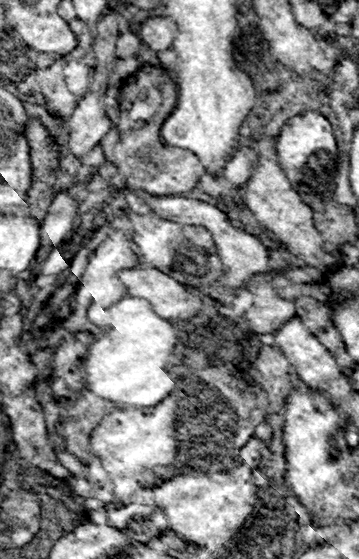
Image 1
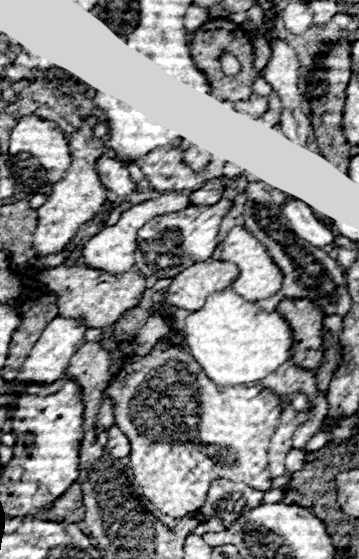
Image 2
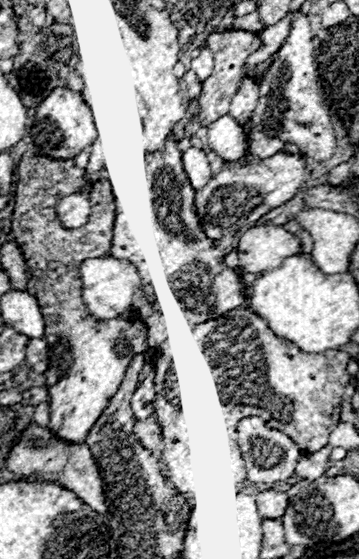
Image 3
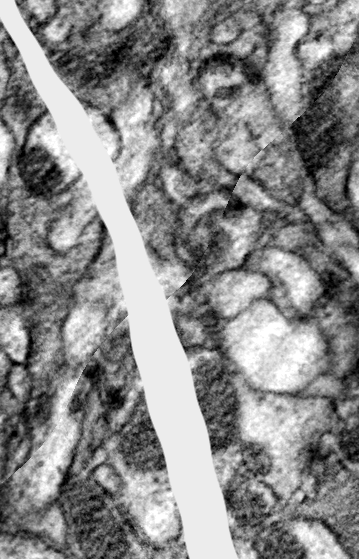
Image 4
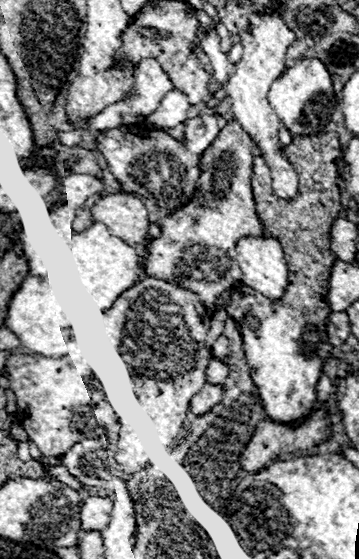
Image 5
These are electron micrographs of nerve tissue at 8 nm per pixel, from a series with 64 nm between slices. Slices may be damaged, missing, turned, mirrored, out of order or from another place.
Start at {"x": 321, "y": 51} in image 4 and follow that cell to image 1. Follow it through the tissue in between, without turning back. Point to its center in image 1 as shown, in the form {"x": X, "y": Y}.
{"x": 78, "y": 78}

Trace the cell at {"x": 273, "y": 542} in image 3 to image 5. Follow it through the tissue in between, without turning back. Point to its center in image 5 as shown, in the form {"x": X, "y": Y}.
{"x": 92, "y": 546}

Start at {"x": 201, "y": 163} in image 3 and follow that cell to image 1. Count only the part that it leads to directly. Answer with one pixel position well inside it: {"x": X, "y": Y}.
{"x": 246, "y": 162}

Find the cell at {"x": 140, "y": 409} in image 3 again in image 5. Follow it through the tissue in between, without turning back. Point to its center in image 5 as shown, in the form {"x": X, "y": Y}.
{"x": 217, "y": 373}

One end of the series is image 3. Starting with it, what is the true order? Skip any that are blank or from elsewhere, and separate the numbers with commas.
3, 5, 4, 2, 1

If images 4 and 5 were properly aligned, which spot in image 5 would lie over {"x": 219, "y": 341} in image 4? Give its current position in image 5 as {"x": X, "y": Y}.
{"x": 146, "y": 268}

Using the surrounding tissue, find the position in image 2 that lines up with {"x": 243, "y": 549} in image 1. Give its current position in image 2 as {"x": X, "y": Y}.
{"x": 139, "y": 520}

